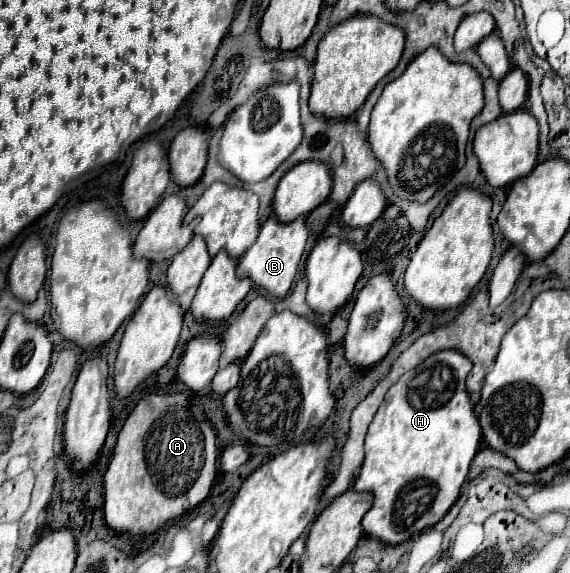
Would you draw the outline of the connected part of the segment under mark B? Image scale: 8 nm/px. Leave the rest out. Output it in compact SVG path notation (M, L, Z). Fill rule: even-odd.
M274 216L268 218L266 224L260 228L260 234L258 234L256 242L238 260L238 268L236 268L238 278L250 278L256 286L268 290L276 298L284 298L290 292L292 282L296 278L306 240L308 240L308 230L304 226L304 218L298 218L290 224L278 222Z

